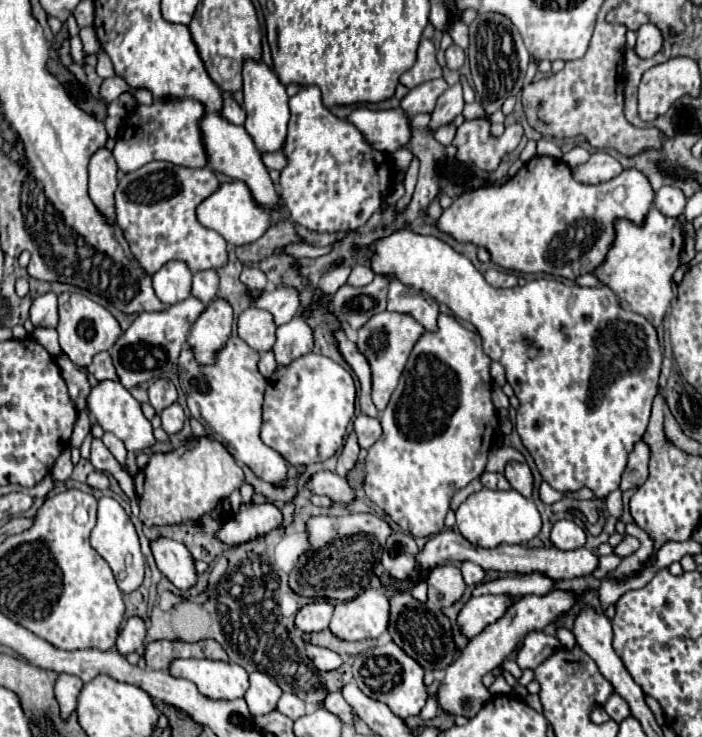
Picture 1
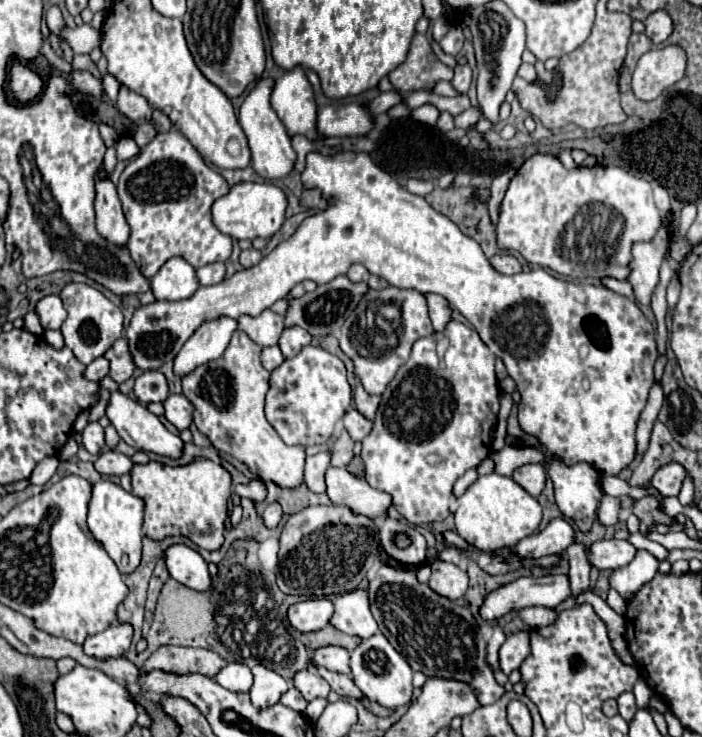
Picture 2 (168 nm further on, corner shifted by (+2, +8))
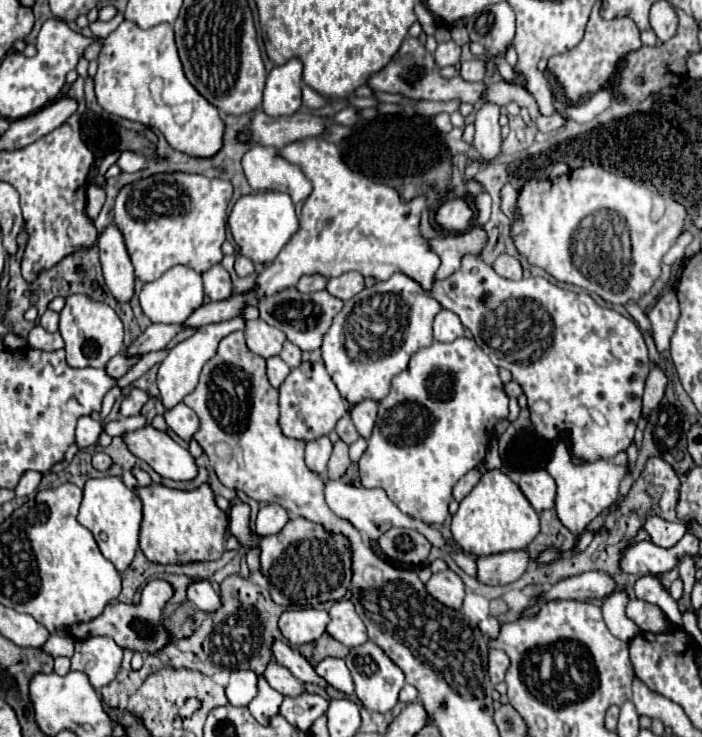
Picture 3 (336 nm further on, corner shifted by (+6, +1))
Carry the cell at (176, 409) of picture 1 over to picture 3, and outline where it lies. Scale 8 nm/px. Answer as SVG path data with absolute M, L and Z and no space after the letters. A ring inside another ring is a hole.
M178 403L174 409L166 411L166 413L164 413L164 419L166 419L168 427L170 427L180 439L184 439L184 441L192 441L194 433L196 433L198 427L200 427L198 415L196 415L190 407L186 407L184 403Z

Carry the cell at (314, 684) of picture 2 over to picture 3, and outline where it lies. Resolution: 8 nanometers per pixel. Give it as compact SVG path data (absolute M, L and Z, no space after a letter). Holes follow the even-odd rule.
M270 661L270 663L266 665L264 679L270 683L270 687L274 687L274 689L276 689L278 693L282 693L282 695L296 697L296 695L300 695L300 693L304 691L304 685L302 685L298 679L294 679L294 677L290 675L290 671L286 671L282 665L278 665L278 663L274 663L274 661Z

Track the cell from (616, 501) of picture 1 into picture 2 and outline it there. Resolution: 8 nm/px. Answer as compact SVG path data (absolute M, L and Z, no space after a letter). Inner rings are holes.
M638 550L630 564L610 574L610 586L624 600L630 600L630 596L634 596L634 592L642 584L646 584L646 580L652 580L656 570L658 570L658 560L648 550Z

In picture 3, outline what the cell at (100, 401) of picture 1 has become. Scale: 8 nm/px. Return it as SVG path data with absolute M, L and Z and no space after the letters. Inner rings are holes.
M142 427L124 435L130 451L144 459L158 475L172 481L192 481L198 465L188 449L180 447L168 433L154 427Z

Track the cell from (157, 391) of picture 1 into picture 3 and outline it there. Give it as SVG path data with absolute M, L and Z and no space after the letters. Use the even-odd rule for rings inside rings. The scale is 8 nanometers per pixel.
M130 387L130 391L128 391L128 393L124 395L124 399L122 399L120 415L124 415L124 417L138 415L146 401L148 401L148 393L144 393L144 391L136 389L136 387Z

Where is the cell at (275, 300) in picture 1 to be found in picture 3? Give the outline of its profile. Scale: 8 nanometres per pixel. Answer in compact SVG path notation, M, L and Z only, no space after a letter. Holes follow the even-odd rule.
M302 275L296 289L302 291L302 293L314 293L314 291L324 289L326 283L328 283L328 279L324 275Z

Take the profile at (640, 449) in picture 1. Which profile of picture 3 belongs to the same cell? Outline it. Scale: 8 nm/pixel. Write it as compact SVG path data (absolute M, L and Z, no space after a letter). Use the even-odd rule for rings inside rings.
M654 367L654 369L650 371L650 375L648 375L648 379L646 379L644 409L642 409L644 415L648 415L648 413L650 413L650 411L660 403L664 391L666 391L666 383L668 383L668 379L666 379L664 371L662 371L660 367Z

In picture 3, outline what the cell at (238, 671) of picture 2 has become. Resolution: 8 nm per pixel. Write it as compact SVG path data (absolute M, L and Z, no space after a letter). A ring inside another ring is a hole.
M234 671L226 687L230 705L246 707L256 697L256 683L258 683L258 675L254 671Z

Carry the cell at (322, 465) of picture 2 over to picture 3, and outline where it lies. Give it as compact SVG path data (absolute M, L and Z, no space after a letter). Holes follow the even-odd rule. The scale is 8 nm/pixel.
M324 435L322 439L314 439L306 443L306 465L316 473L326 473L326 463L332 453L332 443Z

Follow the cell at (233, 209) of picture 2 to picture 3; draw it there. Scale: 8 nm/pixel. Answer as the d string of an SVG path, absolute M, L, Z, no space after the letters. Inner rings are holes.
M274 191L240 197L228 217L228 225L234 235L234 241L240 247L240 253L248 257L252 263L262 263L262 265L270 265L274 257L280 253L280 249L300 229L296 207L290 195L282 195Z

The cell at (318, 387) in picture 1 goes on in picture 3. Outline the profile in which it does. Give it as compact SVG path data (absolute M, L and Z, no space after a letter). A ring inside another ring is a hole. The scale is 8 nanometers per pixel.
M300 363L300 367L292 369L288 379L280 387L280 427L288 437L312 441L322 435L328 435L338 423L338 419L346 413L348 405L340 397L324 363Z

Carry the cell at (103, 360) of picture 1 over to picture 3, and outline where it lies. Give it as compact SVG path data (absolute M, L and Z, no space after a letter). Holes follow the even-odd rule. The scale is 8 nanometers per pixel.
M152 323L134 343L132 347L128 347L130 355L138 355L138 353L148 353L148 351L160 351L164 349L172 337L176 337L180 331L184 329L182 323L178 325L162 325L162 323Z

